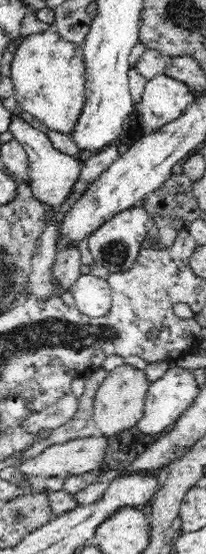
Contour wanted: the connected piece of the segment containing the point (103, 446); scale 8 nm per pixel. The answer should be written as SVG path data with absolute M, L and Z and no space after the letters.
M103 435L56 443L46 447L35 459L25 461L17 472L26 477L58 476L65 479L72 475L82 476L104 463L109 447L109 439Z

